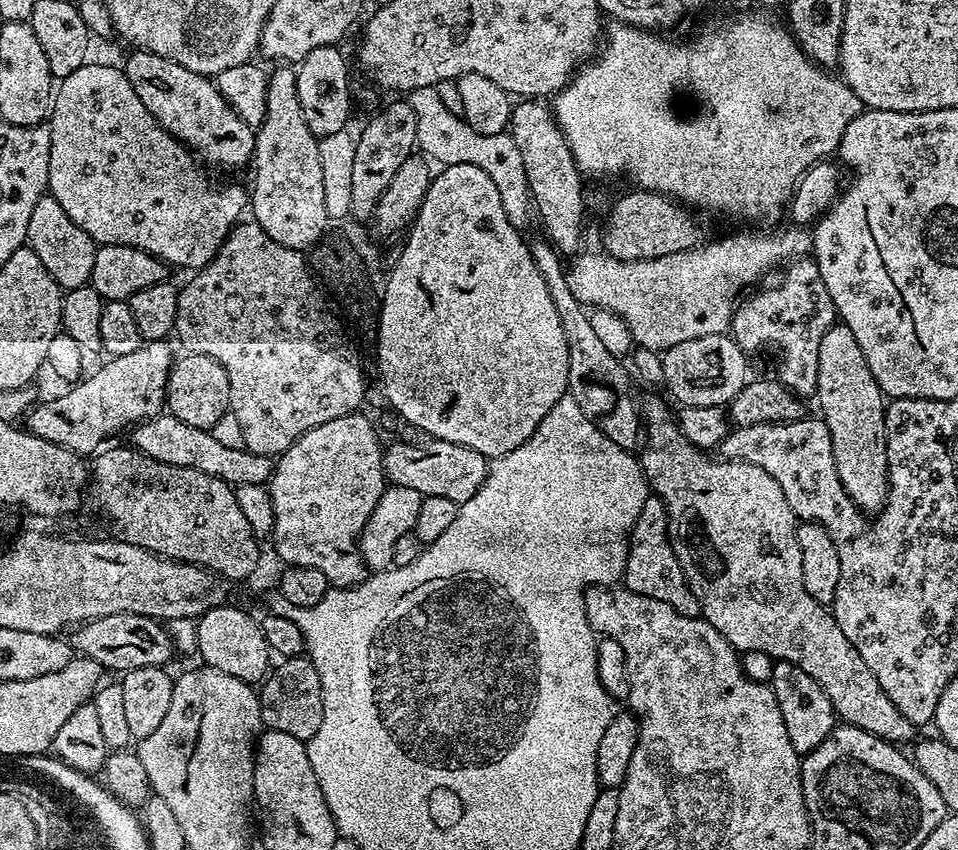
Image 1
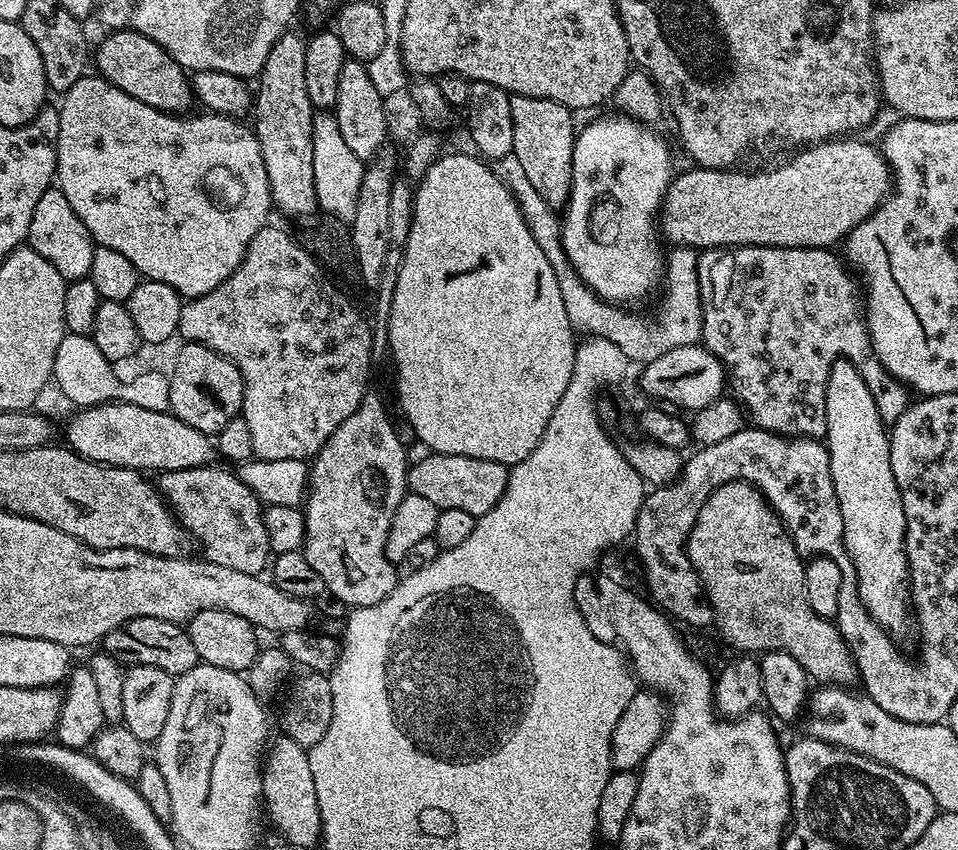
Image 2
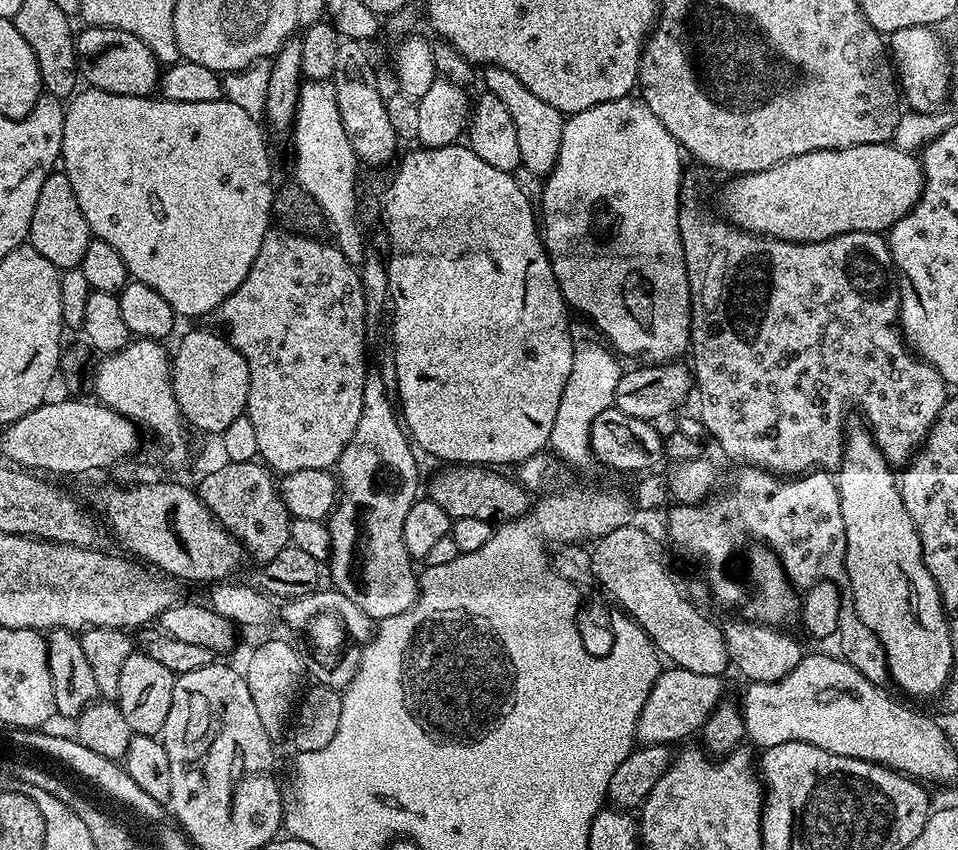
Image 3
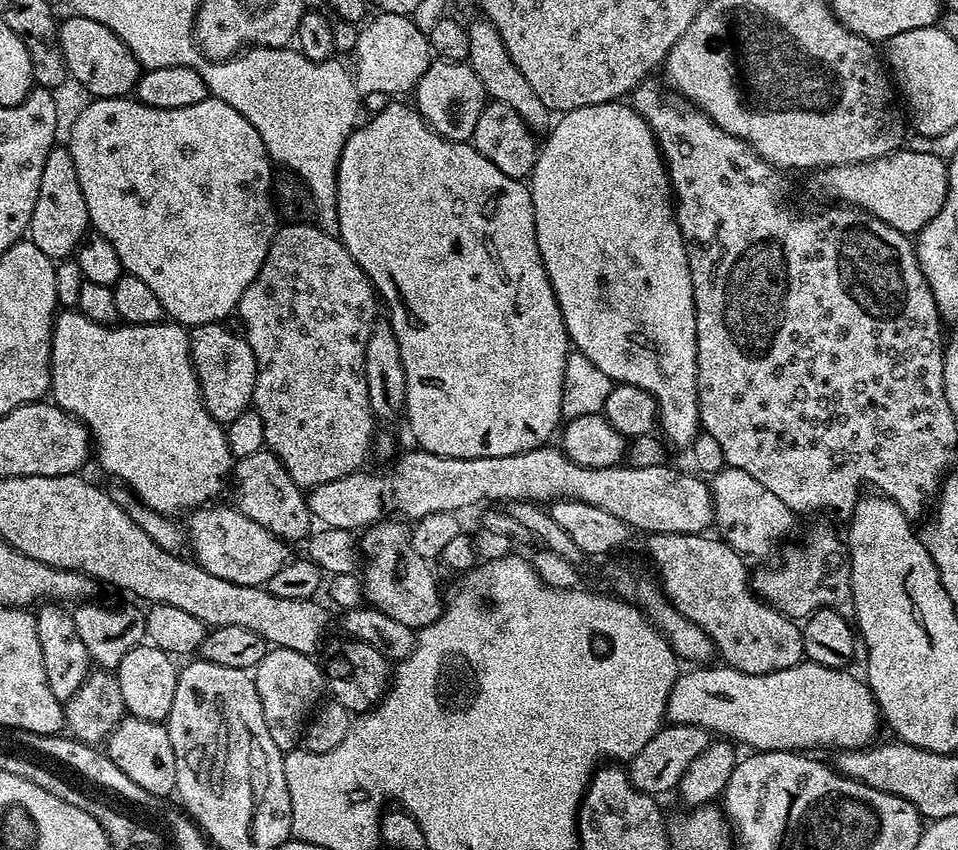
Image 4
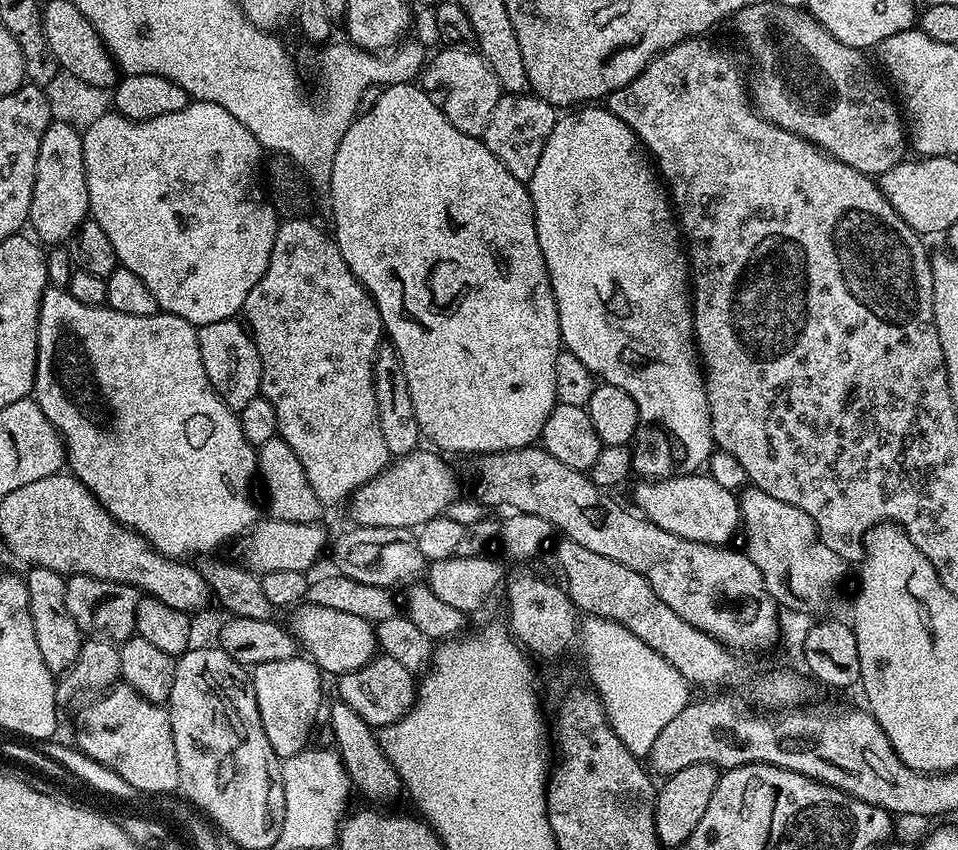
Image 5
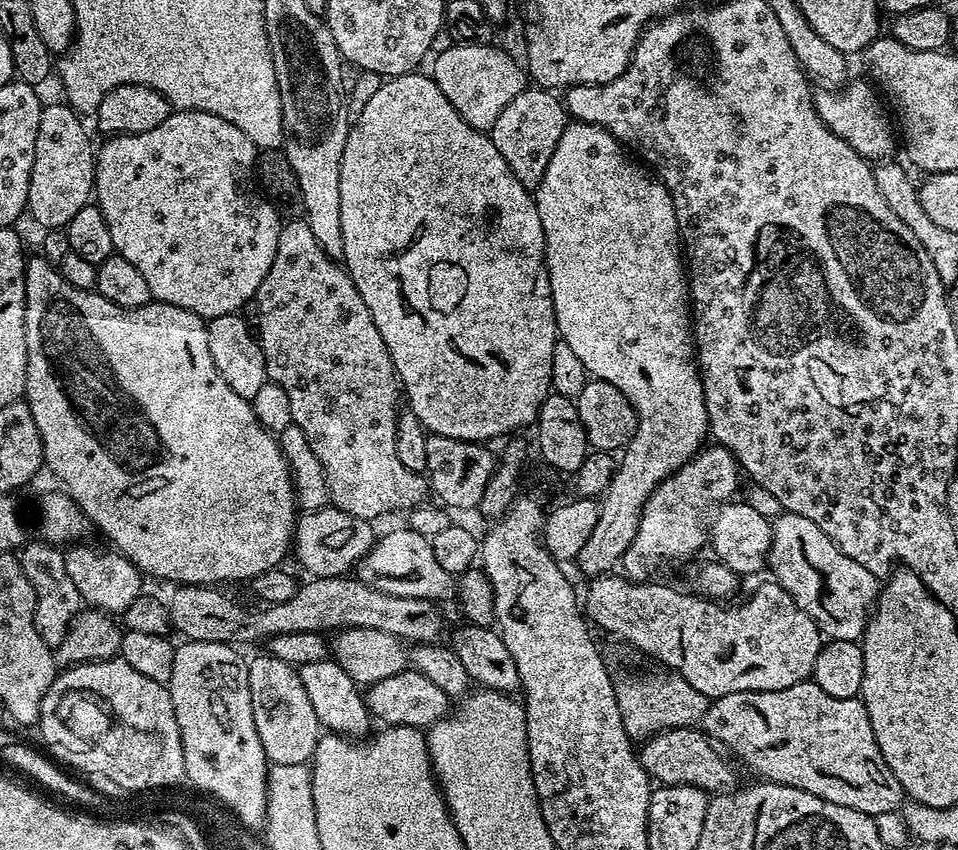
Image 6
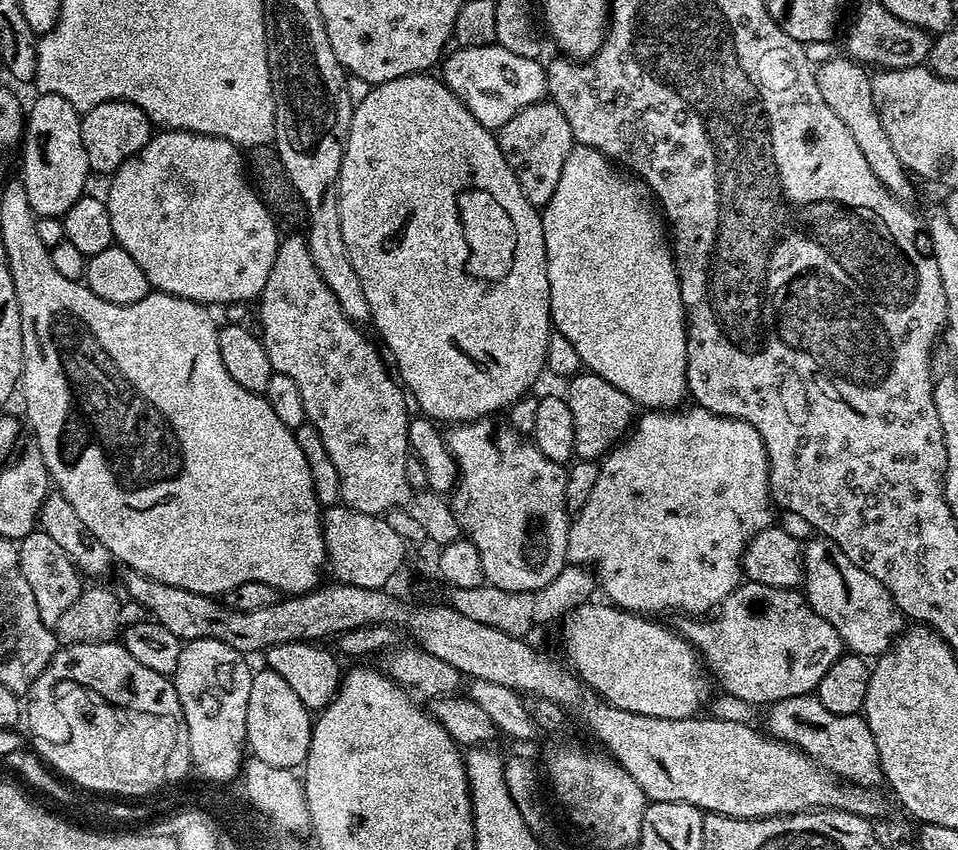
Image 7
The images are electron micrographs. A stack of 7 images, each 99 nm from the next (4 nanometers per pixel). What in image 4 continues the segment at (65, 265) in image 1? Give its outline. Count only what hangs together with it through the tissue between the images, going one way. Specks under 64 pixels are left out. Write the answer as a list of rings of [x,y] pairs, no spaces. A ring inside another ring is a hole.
[[[54,147],[46,158],[46,166],[42,166],[42,183],[38,185],[38,202],[34,202],[34,214],[30,214],[27,239],[53,262],[59,262],[69,259],[75,253],[89,228],[86,198],[82,198],[82,186],[78,186],[74,158],[70,158],[67,147]]]

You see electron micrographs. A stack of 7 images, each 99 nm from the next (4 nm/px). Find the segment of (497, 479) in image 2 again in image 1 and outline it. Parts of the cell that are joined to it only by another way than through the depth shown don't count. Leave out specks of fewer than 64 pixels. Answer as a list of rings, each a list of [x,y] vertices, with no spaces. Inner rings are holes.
[[[445,440],[435,441],[432,447],[436,448],[423,448],[420,444],[387,445],[384,448],[384,474],[387,483],[418,490],[422,497],[448,498],[457,506],[474,498],[488,473],[489,457],[478,454],[478,450],[470,450],[466,446]]]

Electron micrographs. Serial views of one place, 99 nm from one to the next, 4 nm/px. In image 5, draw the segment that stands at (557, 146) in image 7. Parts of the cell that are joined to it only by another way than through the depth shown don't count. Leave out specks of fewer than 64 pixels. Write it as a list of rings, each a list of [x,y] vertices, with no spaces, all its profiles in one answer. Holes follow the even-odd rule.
[[[504,94],[498,106],[490,114],[490,122],[486,122],[486,130],[482,137],[485,146],[514,174],[514,178],[525,182],[534,178],[534,170],[542,158],[542,150],[546,146],[546,138],[550,138],[550,130],[554,130],[558,119],[557,109],[535,94]]]

